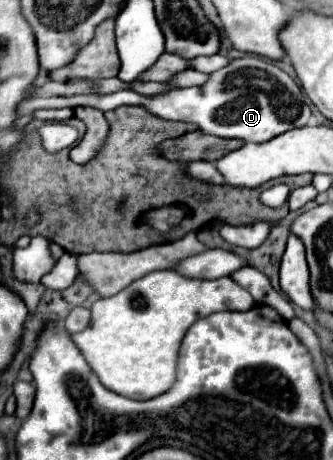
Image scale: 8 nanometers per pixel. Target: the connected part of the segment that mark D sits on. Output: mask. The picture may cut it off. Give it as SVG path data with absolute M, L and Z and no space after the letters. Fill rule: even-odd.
M244 56L230 60L224 68L212 72L208 82L202 86L174 88L154 96L144 96L132 90L120 90L108 96L37 97L22 101L18 105L17 116L22 117L42 108L76 108L80 104L94 106L100 110L114 110L122 104L142 104L148 112L162 120L190 122L196 124L200 132L218 138L236 138L242 142L260 144L292 128L306 126L312 116L302 88L284 70L260 56Z

